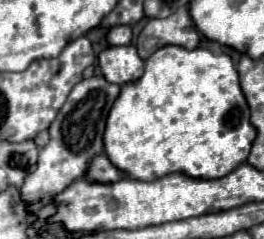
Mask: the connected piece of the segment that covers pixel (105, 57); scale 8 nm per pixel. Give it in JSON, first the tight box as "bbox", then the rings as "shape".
{"bbox":[100,47,144,85],"shape":[[[108,47],[100,53],[100,71],[108,83],[124,85],[142,77],[144,61],[138,57],[136,47]]]}

